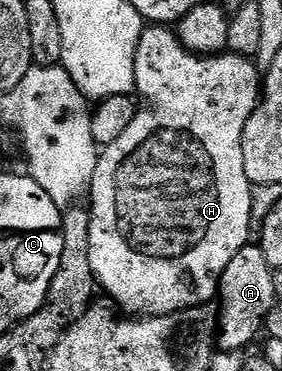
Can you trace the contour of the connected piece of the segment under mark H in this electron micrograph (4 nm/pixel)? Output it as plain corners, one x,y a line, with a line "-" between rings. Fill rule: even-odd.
147,25
137,45
135,54
135,91
138,98
147,104
140,106
133,117
133,125
125,129
125,133
113,145
102,148
99,164
93,173
93,181
89,192
89,210
91,212
91,228
89,229
89,261
93,265
96,284
103,287
115,298
116,308
124,307
131,317
158,317
174,315
178,312
199,307
202,303
212,302
219,290
219,280
223,278
225,269
242,247
248,246
251,235
251,191
253,185
245,177
245,157
241,153
241,141
245,121
261,98
261,74
250,58
224,53
222,55
195,55
181,45
178,34
167,25

